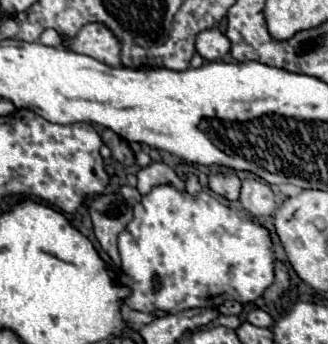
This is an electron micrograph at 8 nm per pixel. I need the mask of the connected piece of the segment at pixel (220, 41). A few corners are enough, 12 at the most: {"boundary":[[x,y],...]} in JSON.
{"boundary":[[218,28],[198,34],[196,50],[208,62],[230,52],[230,40]]}

